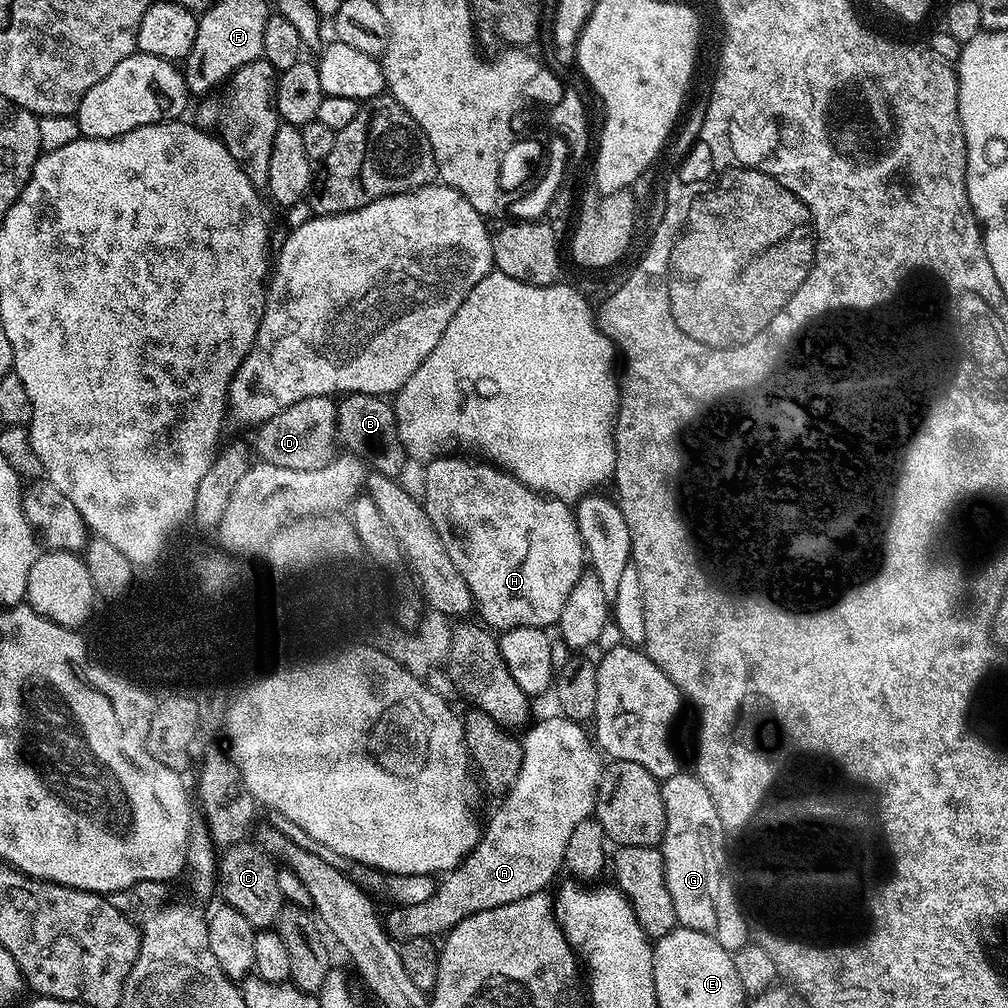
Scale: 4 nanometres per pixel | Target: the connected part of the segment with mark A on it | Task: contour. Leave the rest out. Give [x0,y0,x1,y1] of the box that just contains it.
[386,714,602,942]

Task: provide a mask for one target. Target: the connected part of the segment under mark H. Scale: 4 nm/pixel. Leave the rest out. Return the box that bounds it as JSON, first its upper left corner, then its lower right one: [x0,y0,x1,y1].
[422,454,586,630]

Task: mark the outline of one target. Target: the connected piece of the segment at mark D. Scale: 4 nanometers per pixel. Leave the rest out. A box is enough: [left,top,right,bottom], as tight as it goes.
[254,396,338,470]

